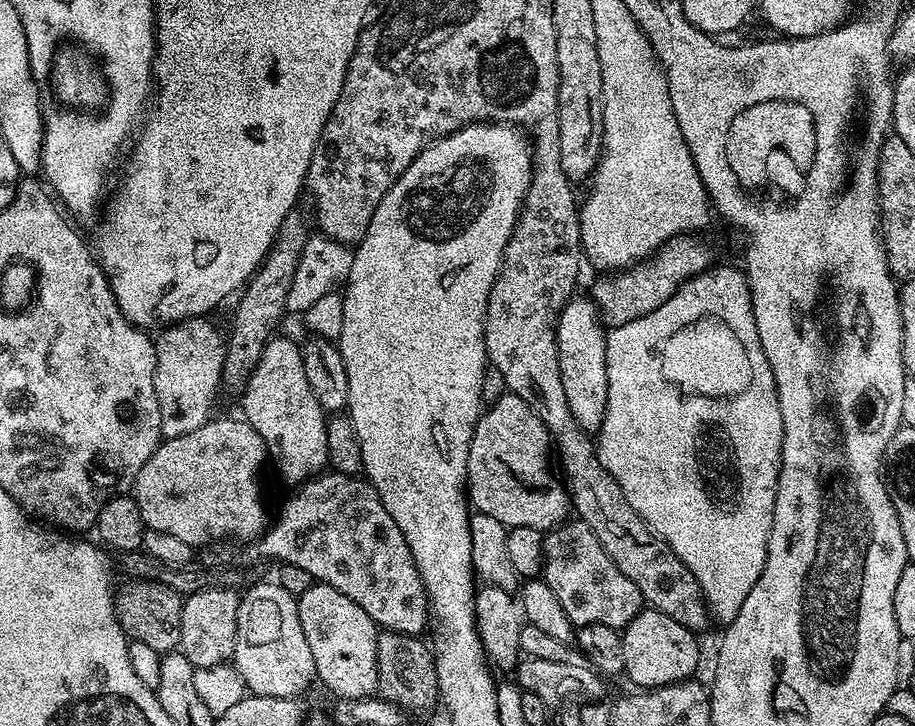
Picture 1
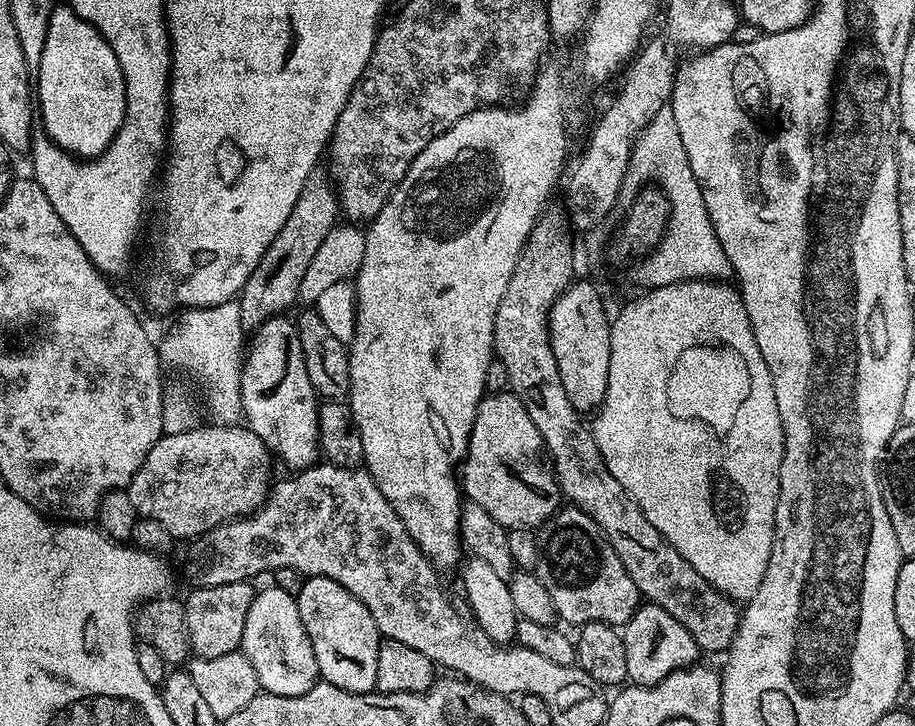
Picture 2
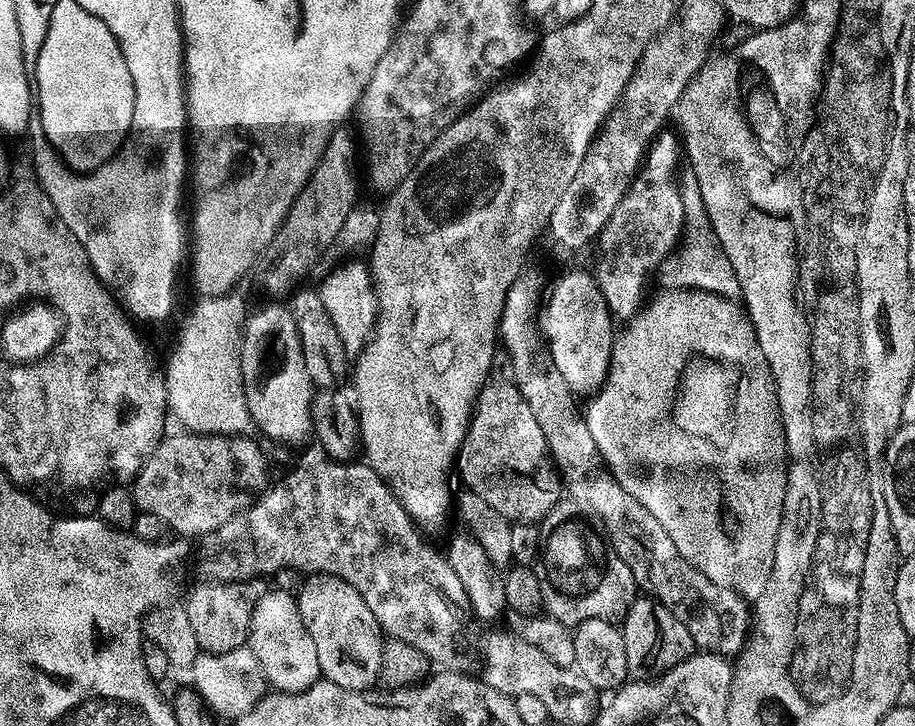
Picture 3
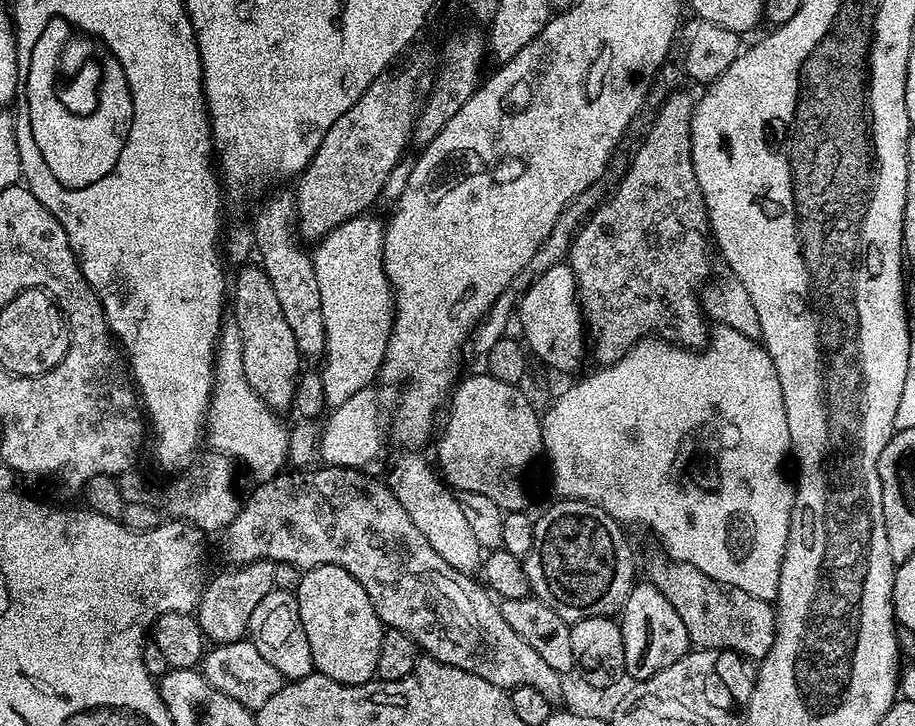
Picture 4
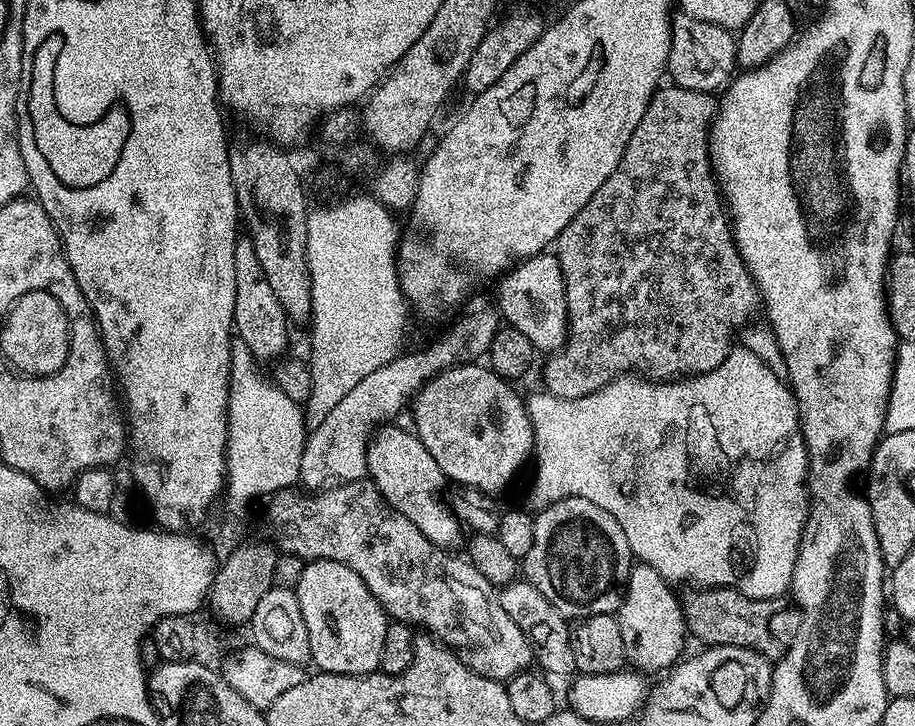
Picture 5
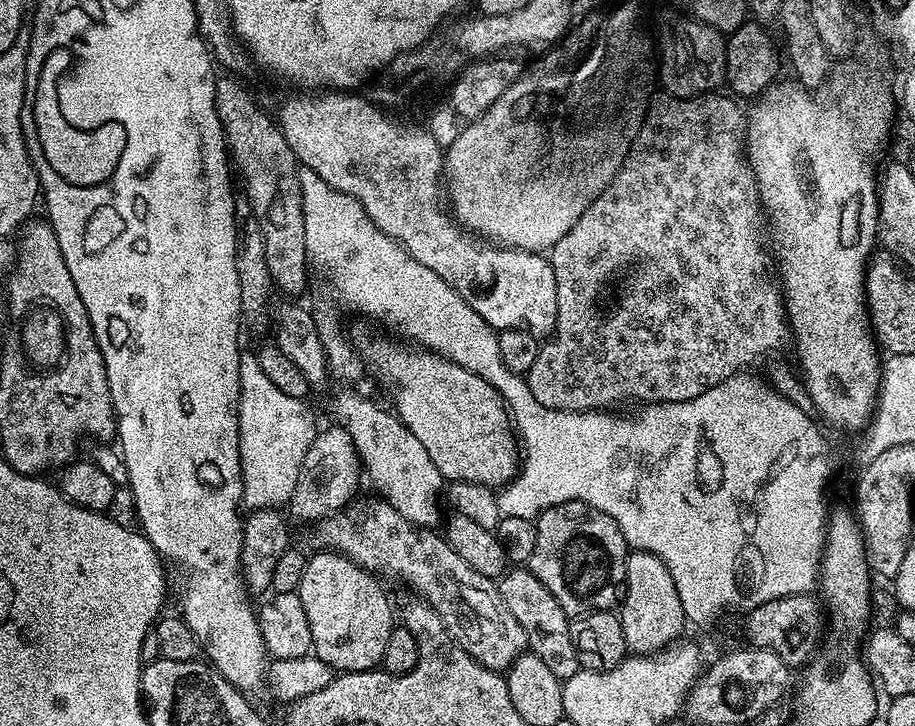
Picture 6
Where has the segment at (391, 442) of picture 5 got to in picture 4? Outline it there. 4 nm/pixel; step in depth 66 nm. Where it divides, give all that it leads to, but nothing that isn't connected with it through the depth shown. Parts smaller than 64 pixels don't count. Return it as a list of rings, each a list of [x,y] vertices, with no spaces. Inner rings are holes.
[[[400,454],[386,475],[388,488],[402,502],[402,510],[410,514],[410,522],[422,530],[426,542],[434,546],[434,550],[454,570],[476,574],[482,568],[482,549],[478,538],[474,538],[474,530],[470,530],[470,522],[462,515],[462,506],[456,501],[456,492],[442,479],[441,473],[432,468],[420,457],[420,454]]]

